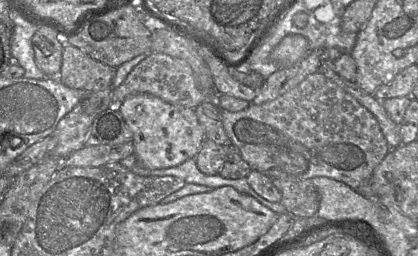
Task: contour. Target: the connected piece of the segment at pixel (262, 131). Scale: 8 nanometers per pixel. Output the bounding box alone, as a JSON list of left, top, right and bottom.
[221,72,390,190]

